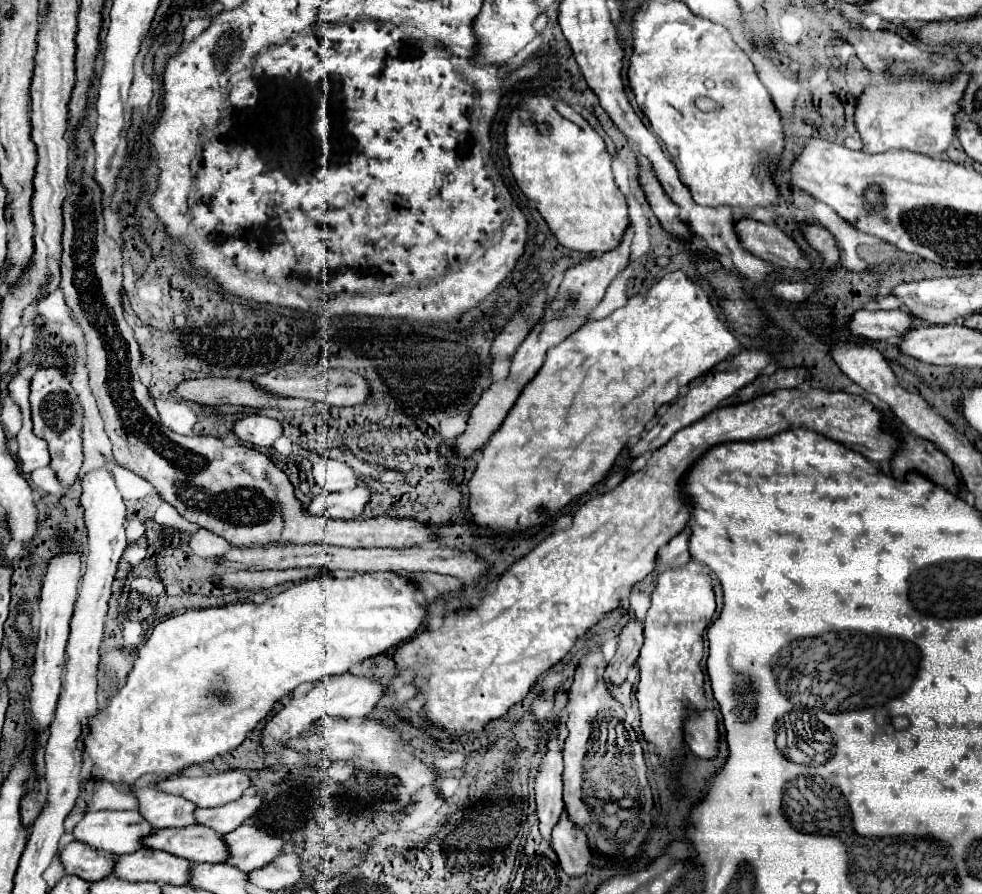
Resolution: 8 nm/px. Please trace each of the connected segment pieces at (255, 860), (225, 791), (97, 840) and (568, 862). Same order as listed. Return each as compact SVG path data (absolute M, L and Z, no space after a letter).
M248 823L228 833L226 839L228 847L232 849L232 861L228 859L228 865L240 867L246 873L270 865L276 857L282 855L282 849L286 845L282 837L268 835L266 831Z
M226 771L210 777L170 777L158 783L158 789L180 795L198 807L222 807L242 797L250 779L242 771Z
M90 811L74 827L74 837L86 845L92 845L94 849L102 849L120 857L138 851L142 847L142 837L148 837L152 831L152 825L138 811Z
M564 813L560 817L560 823L552 831L552 847L554 847L556 855L558 855L560 867L564 869L564 873L568 877L580 877L580 875L586 875L588 873L588 869L592 865L592 851L588 847L586 835L584 835L584 831L578 831L578 827Z

